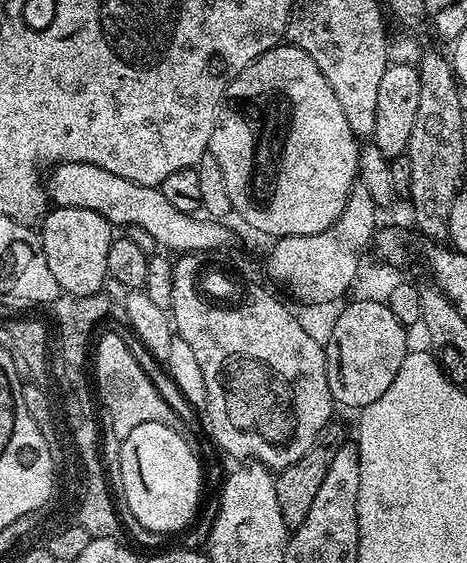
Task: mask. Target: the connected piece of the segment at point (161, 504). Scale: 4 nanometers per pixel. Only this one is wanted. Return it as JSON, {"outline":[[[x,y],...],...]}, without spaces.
{"outline":[[[155,423],[139,425],[136,429],[132,429],[132,433],[128,433],[126,439],[121,440],[120,447],[122,447],[122,452],[118,455],[118,471],[122,474],[122,495],[126,498],[126,507],[130,510],[131,517],[146,531],[178,531],[181,527],[189,525],[190,518],[193,517],[194,510],[198,507],[198,494],[202,491],[202,467],[198,464],[198,459],[194,456],[193,449],[186,444],[186,441],[188,441],[186,435],[172,433],[172,429],[168,429],[168,425],[156,425]]]}

